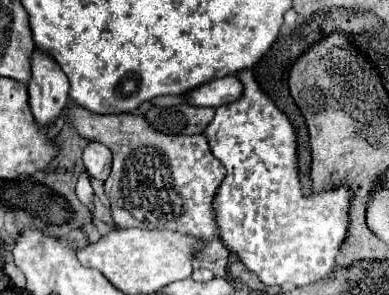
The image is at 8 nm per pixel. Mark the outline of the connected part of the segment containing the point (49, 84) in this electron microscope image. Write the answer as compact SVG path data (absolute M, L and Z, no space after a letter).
M35 48L31 54L29 104L39 124L51 124L69 100L69 80L51 54Z

